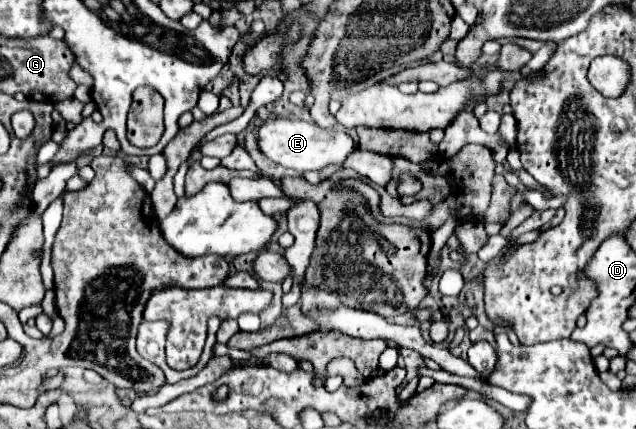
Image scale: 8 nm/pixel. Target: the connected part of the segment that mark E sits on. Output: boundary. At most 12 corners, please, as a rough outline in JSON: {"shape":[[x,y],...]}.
{"shape":[[288,118],[258,128],[260,150],[298,172],[344,168],[342,128]]}

